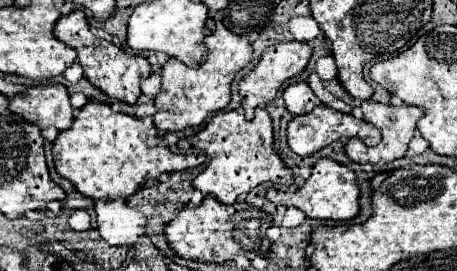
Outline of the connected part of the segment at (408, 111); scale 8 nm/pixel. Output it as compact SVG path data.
M362 102L360 108L364 110L364 120L366 122L372 122L380 132L382 132L382 142L378 146L366 146L364 142L360 140L350 140L346 144L346 154L358 162L358 164L388 164L388 162L394 162L398 158L402 158L408 150L408 142L412 140L412 136L416 134L416 122L424 116L422 108L418 106L402 106L402 108L396 108L396 106L388 106L388 104L378 104L378 102Z

